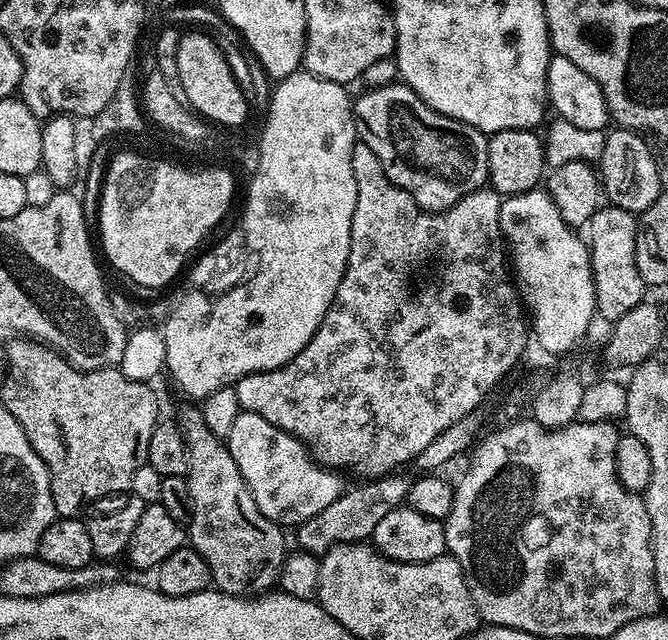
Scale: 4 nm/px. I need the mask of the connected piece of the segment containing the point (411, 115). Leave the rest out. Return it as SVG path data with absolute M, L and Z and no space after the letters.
M403 82L362 92L354 100L359 139L378 154L382 170L393 186L406 190L420 208L445 212L489 183L485 133L434 110Z

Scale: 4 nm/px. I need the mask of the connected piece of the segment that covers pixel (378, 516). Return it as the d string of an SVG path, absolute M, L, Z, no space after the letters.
M389 474L377 476L367 482L360 482L357 488L341 491L339 498L330 502L322 514L314 514L306 522L302 522L296 529L296 540L301 549L313 554L323 554L336 544L355 544L367 541L374 534L374 526L390 514L390 510L401 507L408 499L408 491L413 477Z

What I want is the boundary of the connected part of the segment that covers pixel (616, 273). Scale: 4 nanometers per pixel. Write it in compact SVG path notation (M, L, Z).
M601 206L586 225L586 243L592 254L592 277L596 291L596 312L608 322L615 322L646 300L646 285L638 274L638 220L621 208Z

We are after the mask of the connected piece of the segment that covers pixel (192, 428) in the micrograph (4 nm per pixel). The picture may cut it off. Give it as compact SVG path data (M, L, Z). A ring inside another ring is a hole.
M203 407L184 408L178 415L180 433L188 451L188 475L192 499L192 518L186 524L191 547L198 550L210 566L213 585L232 595L258 594L271 589L287 553L285 529L275 524L254 502L254 494L230 458L227 443L206 424Z

